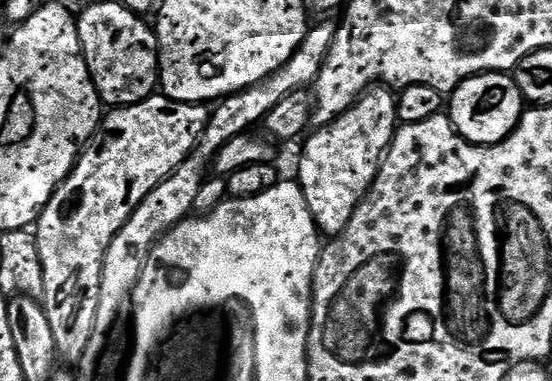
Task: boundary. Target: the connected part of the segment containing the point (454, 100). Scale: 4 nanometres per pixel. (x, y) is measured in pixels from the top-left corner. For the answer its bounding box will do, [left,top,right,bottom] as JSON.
[449,73,525,145]

